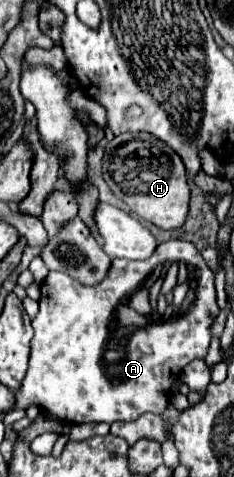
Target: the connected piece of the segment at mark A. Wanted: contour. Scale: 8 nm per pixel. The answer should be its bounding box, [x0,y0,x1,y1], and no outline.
[16,239,218,425]

